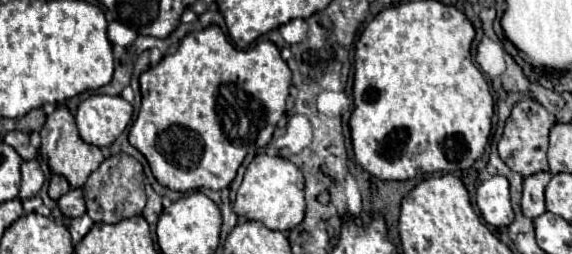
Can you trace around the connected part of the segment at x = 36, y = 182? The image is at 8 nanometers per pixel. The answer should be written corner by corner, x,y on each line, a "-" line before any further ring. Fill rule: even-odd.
37,159
25,161
21,165
21,175
23,175
23,181
21,181
21,193
19,193
19,197
21,199
35,197
39,193
39,189
43,187
43,181
45,181
45,175
43,175
43,171
39,167
39,161

